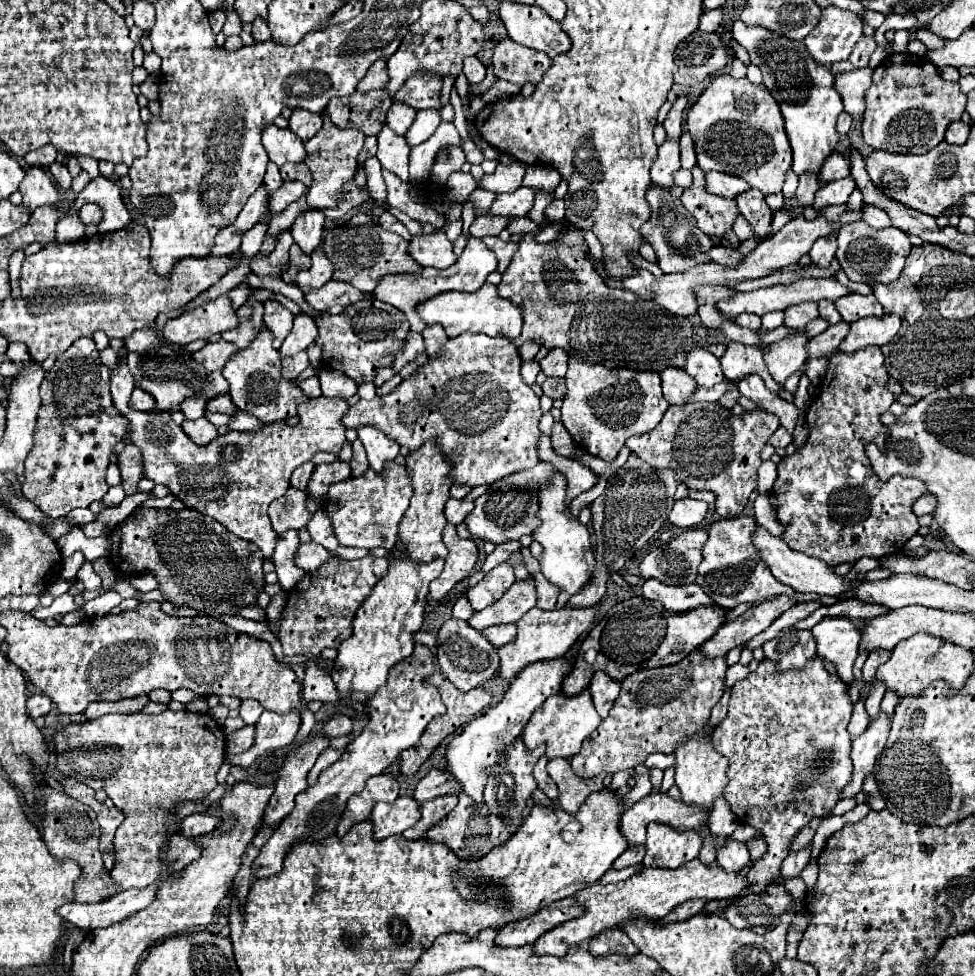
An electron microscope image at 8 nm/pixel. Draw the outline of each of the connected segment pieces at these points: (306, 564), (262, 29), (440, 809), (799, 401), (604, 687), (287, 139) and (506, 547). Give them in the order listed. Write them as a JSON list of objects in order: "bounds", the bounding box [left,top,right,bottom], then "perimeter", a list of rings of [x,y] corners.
[{"bounds":[294,541,330,571],"perimeter":[[[310,541],[310,543],[300,543],[300,547],[298,547],[298,551],[296,551],[294,563],[296,563],[302,571],[316,571],[316,569],[318,569],[320,565],[324,565],[328,559],[330,559],[330,553],[328,553],[322,545]]]},{"bounds":[252,19,270,41],"perimeter":[[[256,19],[256,23],[252,23],[252,37],[254,41],[270,41],[268,25],[262,19]]]},{"bounds":[402,795,458,839],"perimeter":[[[442,795],[440,799],[432,799],[428,803],[422,803],[422,807],[420,807],[420,813],[422,813],[420,821],[414,827],[410,827],[408,831],[404,831],[402,835],[406,839],[422,839],[424,833],[432,825],[436,825],[444,815],[448,815],[456,807],[456,803],[458,803],[456,795]]]},{"bounds":[793,373,811,411],"perimeter":[[[804,373],[799,381],[798,388],[796,393],[794,394],[793,403],[795,406],[803,411],[806,411],[811,404],[811,401],[808,394],[808,386],[810,384],[810,380],[806,373]]]},{"bounds":[588,673,620,719],"perimeter":[[[596,673],[590,681],[588,691],[592,693],[594,707],[596,707],[598,715],[602,719],[606,719],[608,711],[612,709],[612,705],[616,701],[616,697],[620,695],[620,683],[614,681],[614,679],[608,679],[608,675],[604,675],[604,673]]]},{"bounds":[262,123,306,167],"perimeter":[[[268,123],[268,127],[264,127],[262,145],[264,145],[270,161],[276,163],[278,167],[282,167],[288,161],[300,163],[306,157],[304,143],[296,135],[292,135],[290,129],[280,129],[274,123]]]},{"bounds":[482,541,522,571],"perimeter":[[[508,541],[508,543],[502,543],[502,545],[496,545],[496,549],[486,557],[484,565],[482,565],[482,571],[492,571],[494,567],[506,563],[510,559],[512,553],[520,551],[522,549],[522,543],[520,541]]]}]

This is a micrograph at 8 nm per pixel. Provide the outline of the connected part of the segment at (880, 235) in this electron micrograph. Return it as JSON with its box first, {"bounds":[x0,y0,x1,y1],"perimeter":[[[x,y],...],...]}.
{"bounds":[836,221,912,283],"perimeter":[[[856,221],[856,223],[840,227],[836,259],[842,265],[844,273],[852,281],[892,283],[900,275],[910,249],[912,249],[912,243],[910,243],[910,239],[908,239],[908,235],[904,231],[900,231],[896,227],[876,231],[876,229],[868,227],[868,223]]]}

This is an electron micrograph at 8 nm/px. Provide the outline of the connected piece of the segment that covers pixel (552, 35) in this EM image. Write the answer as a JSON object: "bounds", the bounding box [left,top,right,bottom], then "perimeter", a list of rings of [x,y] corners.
{"bounds":[498,1,572,59],"perimeter":[[[504,1],[500,3],[498,15],[504,21],[510,39],[524,47],[542,51],[550,59],[562,55],[562,51],[568,51],[568,47],[572,47],[560,23],[550,19],[550,15],[536,5],[530,7]]]}

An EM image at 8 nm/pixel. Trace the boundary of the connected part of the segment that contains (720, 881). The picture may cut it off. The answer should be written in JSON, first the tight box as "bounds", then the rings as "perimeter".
{"bounds":[534,859,750,957],"perimeter":[[[692,859],[690,863],[678,867],[678,869],[666,869],[666,867],[644,867],[640,873],[632,875],[626,881],[614,883],[614,885],[600,885],[594,883],[592,887],[584,887],[584,891],[578,891],[574,897],[580,905],[586,907],[586,913],[578,919],[566,921],[558,927],[554,927],[552,931],[544,933],[536,943],[534,949],[540,955],[558,955],[564,957],[568,947],[572,945],[580,945],[582,941],[588,941],[590,937],[618,927],[622,921],[630,919],[632,913],[640,911],[644,915],[648,915],[650,919],[662,919],[670,913],[670,909],[674,909],[676,905],[690,901],[690,899],[734,899],[736,895],[740,895],[746,887],[750,887],[748,879],[744,873],[728,873],[724,871],[718,863],[712,865],[704,865],[698,859]]]}

